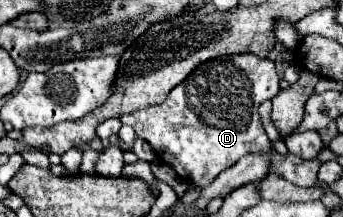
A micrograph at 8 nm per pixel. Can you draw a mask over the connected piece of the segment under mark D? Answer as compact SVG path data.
M235 54L235 56L223 56L217 60L209 60L195 68L179 86L175 86L169 96L155 106L135 110L121 118L123 124L129 124L135 128L135 134L143 140L147 140L155 152L155 156L161 162L169 162L171 168L177 172L177 176L195 186L209 186L211 180L215 180L223 170L231 168L243 154L269 154L271 158L270 172L277 172L287 182L295 186L313 188L317 186L317 170L321 166L321 160L303 160L299 156L289 154L281 156L279 153L269 152L269 138L265 134L265 128L259 118L259 106L261 102L273 98L279 94L279 76L275 70L275 64L269 58L259 58L253 54Z

